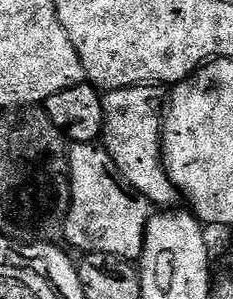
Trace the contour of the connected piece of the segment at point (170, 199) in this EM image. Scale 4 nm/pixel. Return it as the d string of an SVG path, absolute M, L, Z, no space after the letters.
M131 85L127 89L112 89L103 93L102 148L113 159L124 182L140 193L152 206L175 207L181 194L169 179L163 165L161 150L161 110L165 101L159 98L155 85Z

